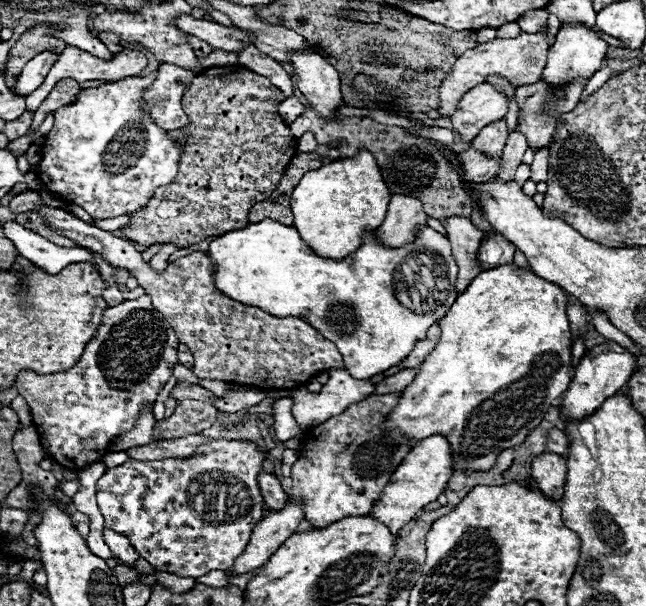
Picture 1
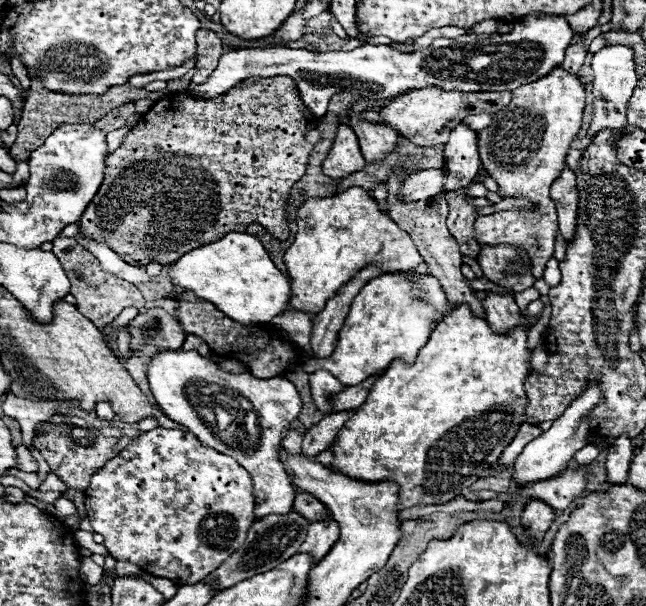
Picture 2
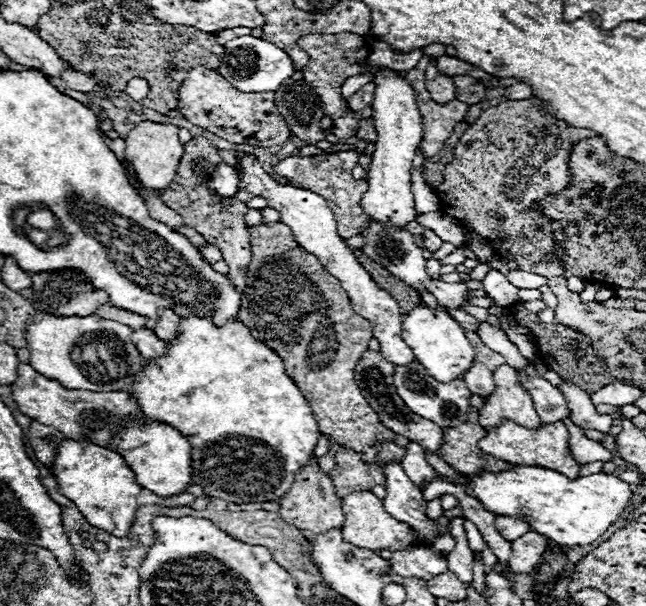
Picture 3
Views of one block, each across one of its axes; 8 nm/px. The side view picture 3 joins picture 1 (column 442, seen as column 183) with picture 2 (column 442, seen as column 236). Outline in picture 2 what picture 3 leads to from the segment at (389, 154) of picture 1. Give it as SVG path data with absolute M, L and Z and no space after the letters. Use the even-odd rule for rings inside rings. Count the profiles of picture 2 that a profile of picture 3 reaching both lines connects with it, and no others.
M398 176L388 178L388 208L390 208L388 214L390 214L390 218L412 236L418 252L428 262L432 276L436 276L440 280L450 306L454 308L456 304L468 304L472 308L472 312L476 312L476 316L486 316L482 300L476 296L476 290L468 284L468 280L464 278L464 274L460 270L462 268L462 254L458 250L456 240L450 236L448 228L446 228L446 216L448 216L446 200L420 200L416 204L414 202L402 204L396 196L402 182L404 182L404 178L398 178Z

